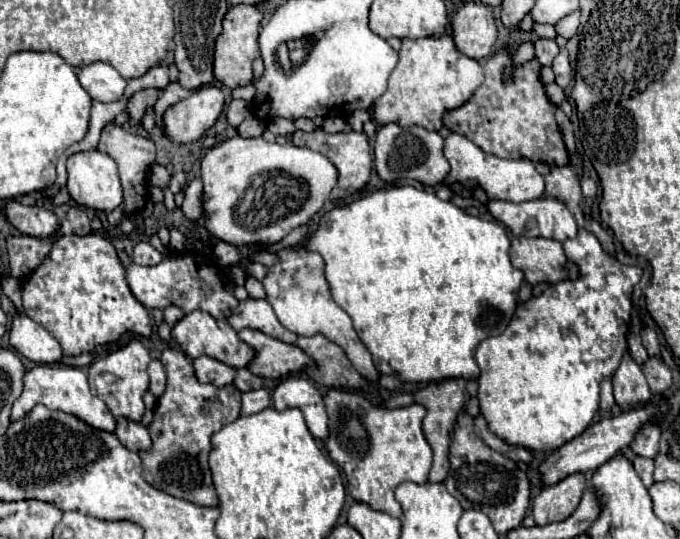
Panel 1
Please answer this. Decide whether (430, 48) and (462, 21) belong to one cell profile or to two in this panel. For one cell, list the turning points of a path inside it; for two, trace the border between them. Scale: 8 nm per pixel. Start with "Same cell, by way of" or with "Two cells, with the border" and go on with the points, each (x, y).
Two cells, with the border (448, 32), (452, 35), (453, 41), (455, 42), (457, 49), (463, 55), (466, 55), (471, 59), (477, 60), (480, 63), (483, 63)

